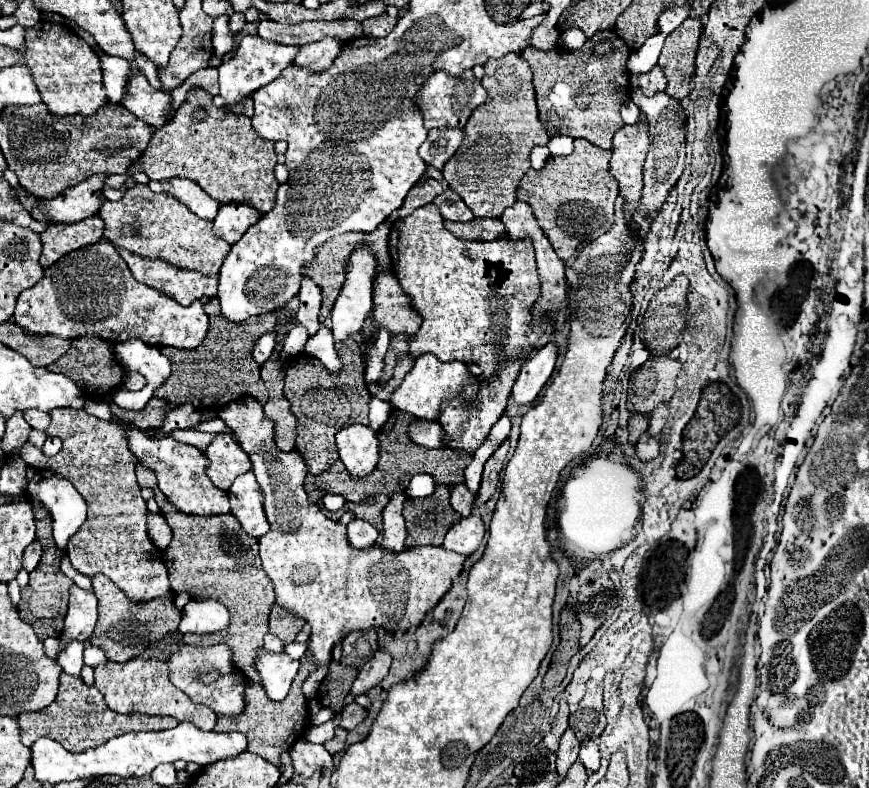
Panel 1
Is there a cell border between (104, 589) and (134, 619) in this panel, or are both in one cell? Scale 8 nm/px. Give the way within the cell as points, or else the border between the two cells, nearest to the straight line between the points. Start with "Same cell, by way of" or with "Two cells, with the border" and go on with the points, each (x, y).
Same cell, by way of (114, 604)

